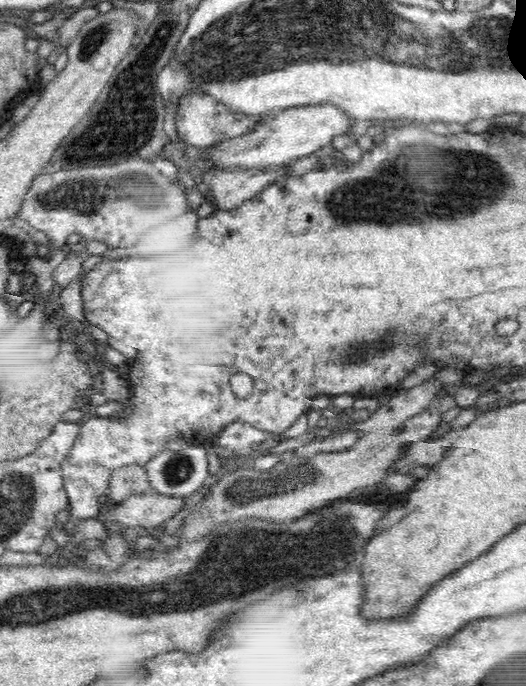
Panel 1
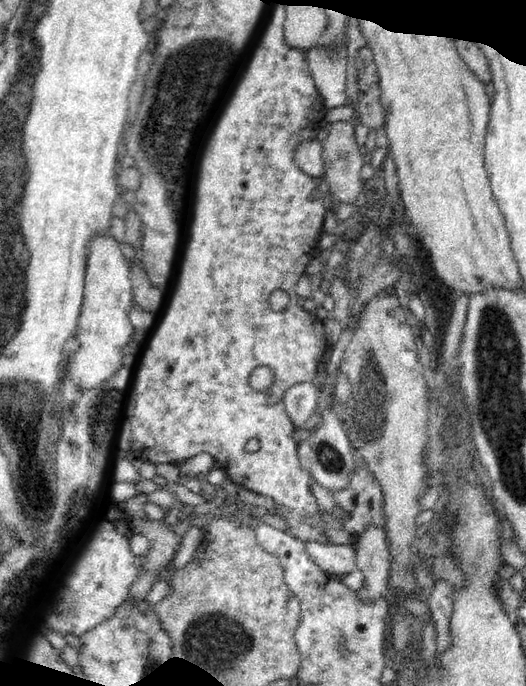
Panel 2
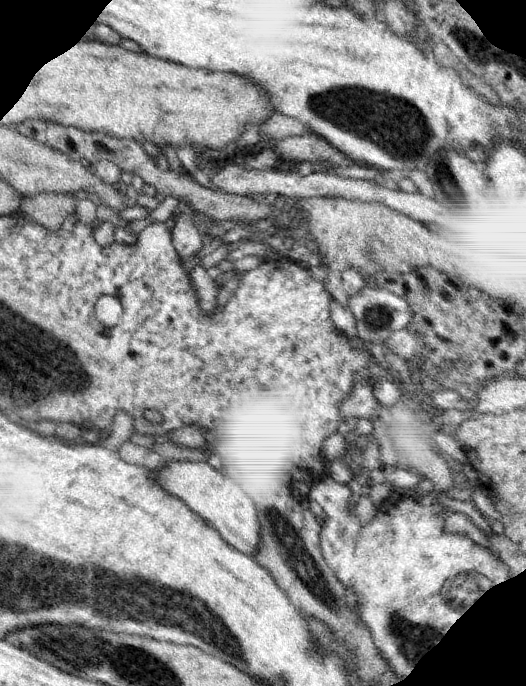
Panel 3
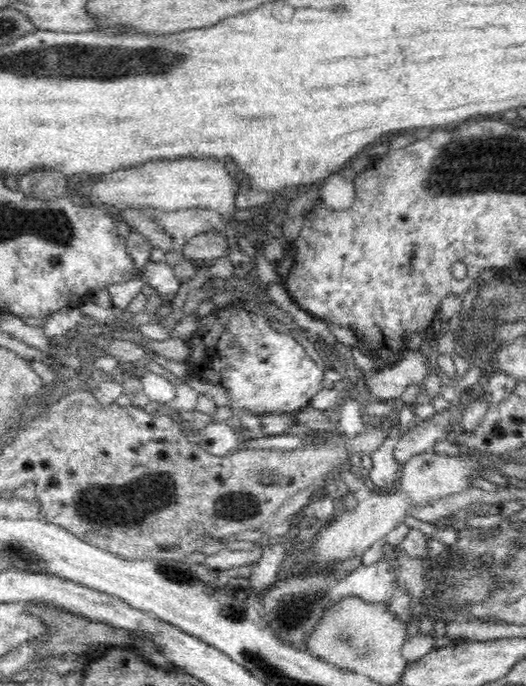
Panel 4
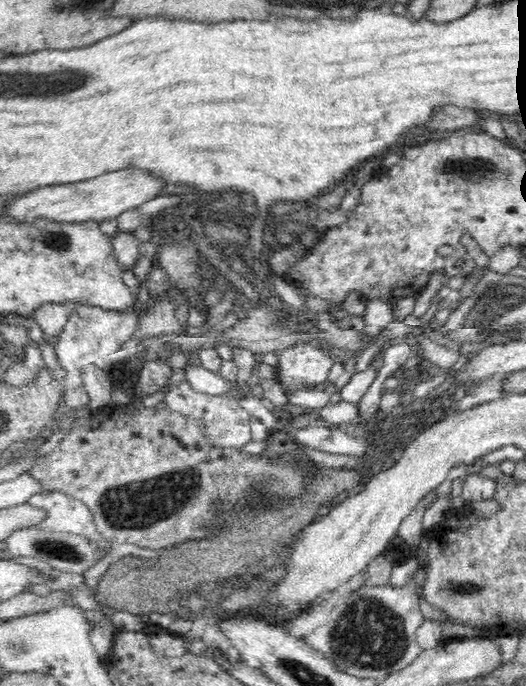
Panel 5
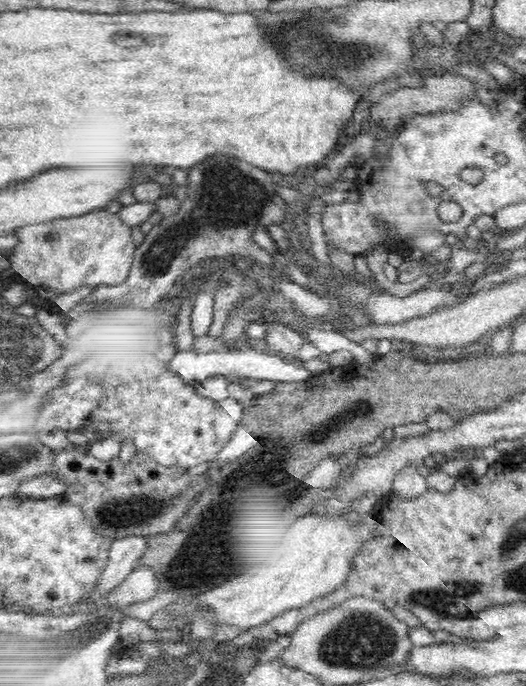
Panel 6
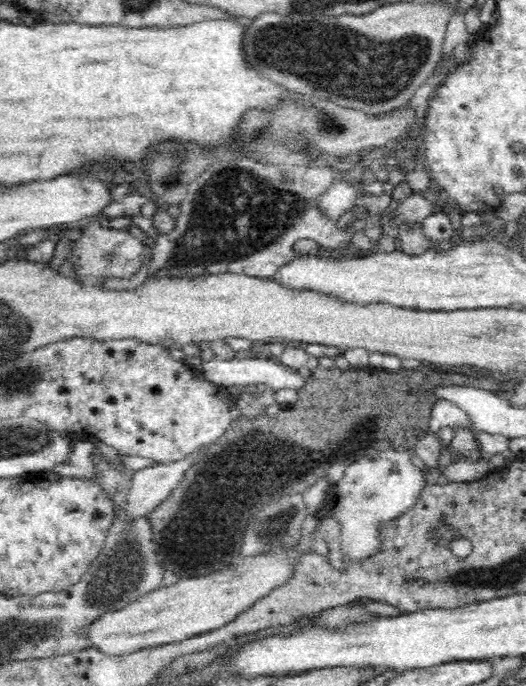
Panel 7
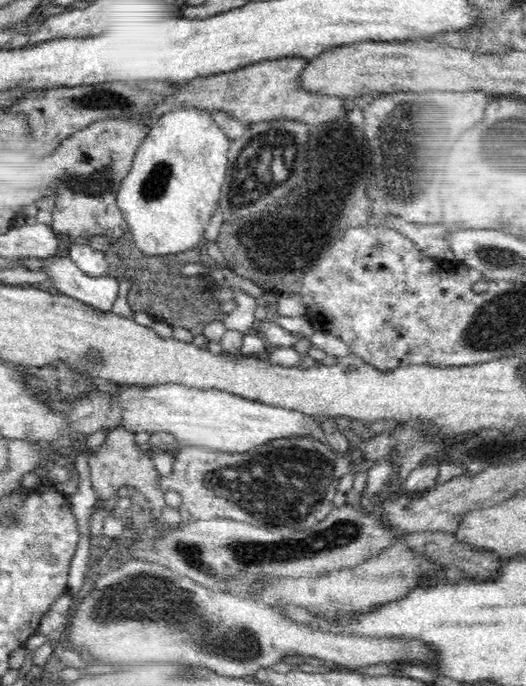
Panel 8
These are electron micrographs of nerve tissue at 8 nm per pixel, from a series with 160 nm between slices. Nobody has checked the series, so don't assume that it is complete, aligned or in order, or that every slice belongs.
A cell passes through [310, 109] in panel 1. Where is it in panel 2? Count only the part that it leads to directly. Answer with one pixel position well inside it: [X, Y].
[103, 327]

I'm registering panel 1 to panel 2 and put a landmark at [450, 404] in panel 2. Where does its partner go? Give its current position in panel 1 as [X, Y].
[266, 554]

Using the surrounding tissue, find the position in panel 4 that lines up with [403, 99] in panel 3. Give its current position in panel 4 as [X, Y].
[290, 637]

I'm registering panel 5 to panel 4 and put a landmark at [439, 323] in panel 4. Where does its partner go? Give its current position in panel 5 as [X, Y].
[433, 318]

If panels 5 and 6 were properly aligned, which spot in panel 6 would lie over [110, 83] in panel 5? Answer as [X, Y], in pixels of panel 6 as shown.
[105, 63]

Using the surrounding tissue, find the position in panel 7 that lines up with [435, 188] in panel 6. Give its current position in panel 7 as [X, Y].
[446, 198]

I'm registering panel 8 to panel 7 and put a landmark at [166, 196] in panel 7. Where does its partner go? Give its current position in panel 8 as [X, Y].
[353, 508]

